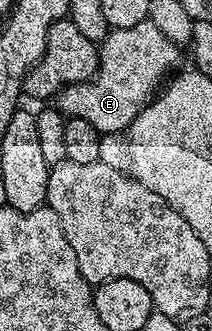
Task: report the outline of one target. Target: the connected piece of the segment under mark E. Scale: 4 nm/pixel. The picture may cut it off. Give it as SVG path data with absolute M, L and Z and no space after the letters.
M148 19L137 23L137 27L111 29L108 32L107 38L99 45L99 68L96 69L95 76L79 85L65 87L57 95L57 108L64 117L85 119L88 123L93 123L93 127L97 127L97 131L102 134L119 135L130 129L133 119L137 119L141 110L151 104L161 86L168 80L167 72L180 68L178 47L153 22L154 20Z

